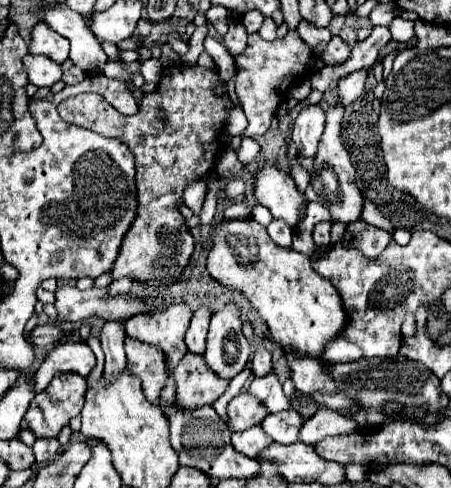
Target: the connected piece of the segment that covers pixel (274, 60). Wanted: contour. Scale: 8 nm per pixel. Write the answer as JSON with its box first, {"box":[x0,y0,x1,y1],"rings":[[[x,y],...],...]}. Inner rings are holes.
{"box":[235,31,311,137],"rings":[[[289,31],[285,39],[275,41],[265,41],[259,37],[259,33],[249,35],[247,49],[235,59],[235,93],[247,115],[247,127],[241,137],[257,137],[269,129],[277,107],[285,101],[289,83],[307,71],[307,63],[301,63],[301,55],[311,55],[311,49],[303,39],[299,39],[297,31]]]}

